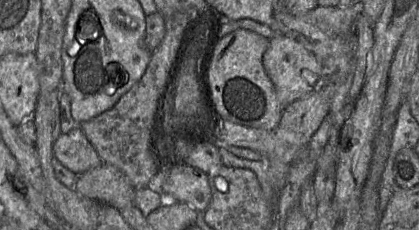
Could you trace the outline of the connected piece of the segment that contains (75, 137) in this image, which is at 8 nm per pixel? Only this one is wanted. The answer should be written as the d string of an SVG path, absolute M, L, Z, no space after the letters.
M77 126L67 134L61 134L53 146L54 157L68 170L78 176L103 164L98 153L86 138L82 129Z

